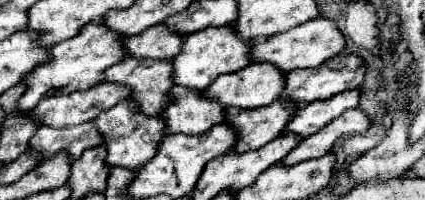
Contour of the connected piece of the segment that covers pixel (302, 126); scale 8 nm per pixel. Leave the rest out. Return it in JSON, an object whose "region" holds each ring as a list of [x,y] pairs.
{"region":[[[357,87],[357,89],[337,93],[325,101],[313,101],[313,105],[303,105],[301,109],[297,109],[295,117],[289,121],[289,125],[285,127],[283,133],[293,131],[301,137],[313,135],[313,133],[321,131],[329,121],[337,119],[343,111],[357,107],[359,95],[361,95],[361,89]]]}

